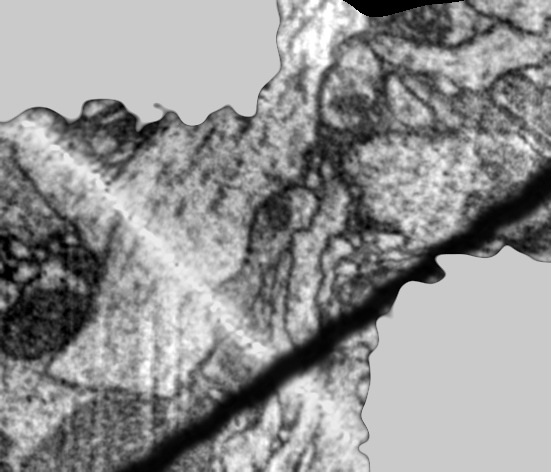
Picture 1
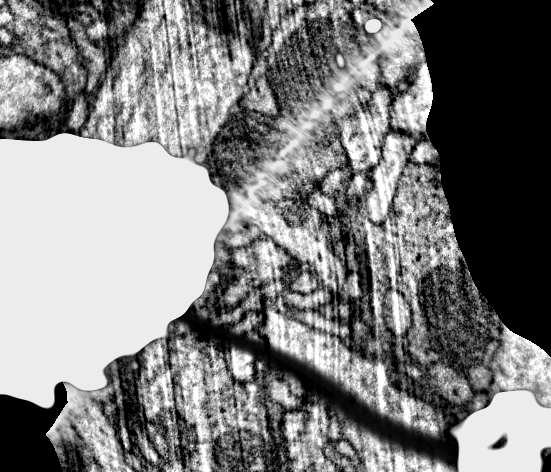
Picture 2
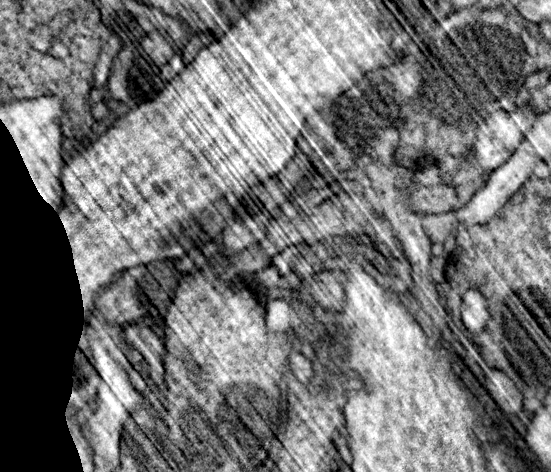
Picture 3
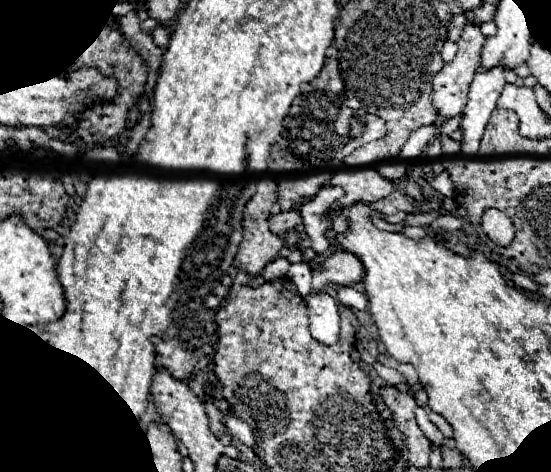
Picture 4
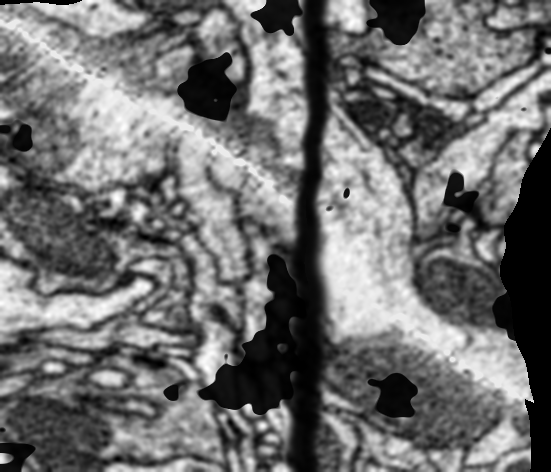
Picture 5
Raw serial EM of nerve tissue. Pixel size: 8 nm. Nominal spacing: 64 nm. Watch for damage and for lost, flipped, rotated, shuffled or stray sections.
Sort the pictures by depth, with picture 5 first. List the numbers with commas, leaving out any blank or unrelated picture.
5, 1, 3, 2, 4

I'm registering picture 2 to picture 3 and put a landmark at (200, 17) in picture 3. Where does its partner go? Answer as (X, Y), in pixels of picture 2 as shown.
(55, 122)

